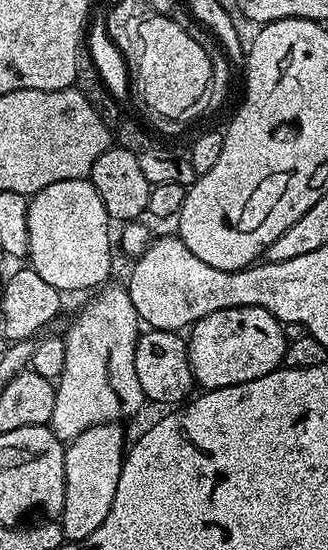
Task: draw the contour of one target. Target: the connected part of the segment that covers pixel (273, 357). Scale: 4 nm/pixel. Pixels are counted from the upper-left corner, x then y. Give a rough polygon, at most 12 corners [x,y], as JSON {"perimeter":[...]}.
{"perimeter":[[259,307],[220,309],[188,331],[207,391],[283,366],[288,336]]}

